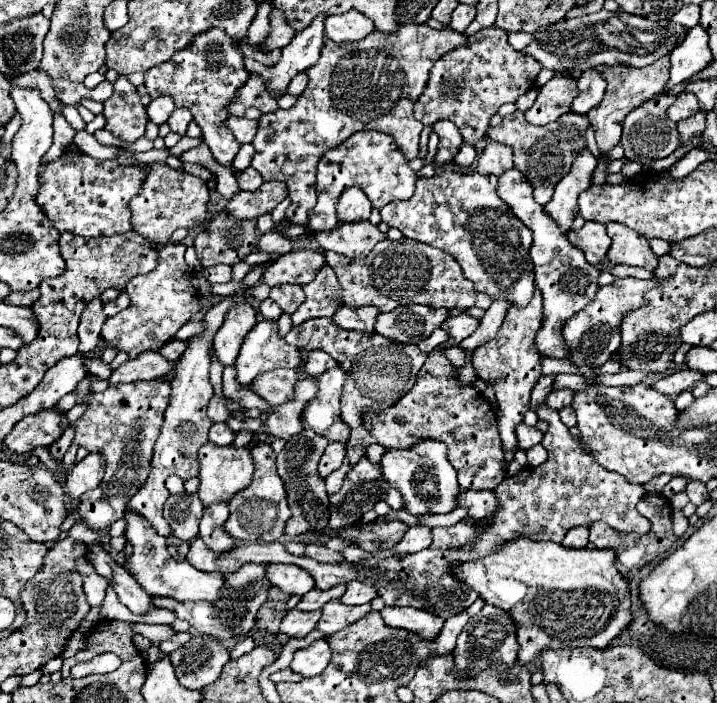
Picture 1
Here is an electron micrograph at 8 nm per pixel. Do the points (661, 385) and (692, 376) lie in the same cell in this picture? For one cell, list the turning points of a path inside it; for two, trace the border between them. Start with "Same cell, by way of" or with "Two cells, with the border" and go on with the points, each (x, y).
Same cell, by way of (677, 387)

